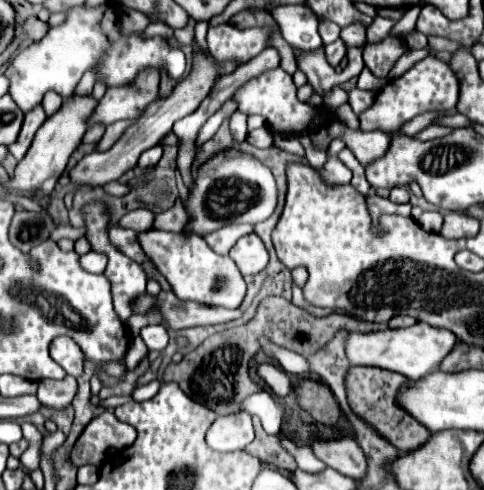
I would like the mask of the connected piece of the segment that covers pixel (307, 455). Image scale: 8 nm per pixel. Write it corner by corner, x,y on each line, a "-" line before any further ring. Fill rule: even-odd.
280,434
280,438
282,438
286,450
296,458
300,470
314,474
314,472
322,472
322,468
326,468
326,464
324,464
322,460
318,460
310,448
306,448
306,446
296,446
294,442
290,442
290,440
288,440
286,436
282,436
282,434

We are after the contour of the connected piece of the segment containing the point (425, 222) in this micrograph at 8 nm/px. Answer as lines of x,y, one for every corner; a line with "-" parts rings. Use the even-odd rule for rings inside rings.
424,212
418,220
418,224
428,232
438,232
442,228
442,214
438,212

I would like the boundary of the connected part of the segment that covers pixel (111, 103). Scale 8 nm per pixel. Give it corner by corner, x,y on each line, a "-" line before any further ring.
144,70
136,86
132,88
110,88
98,102
96,110
88,120
88,128
94,124
110,126
118,120
134,120
138,114
158,96
160,76
156,70

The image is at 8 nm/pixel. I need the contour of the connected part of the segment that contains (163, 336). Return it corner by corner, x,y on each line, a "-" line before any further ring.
144,326
140,330
140,338
150,350
164,350
168,344
168,330
164,326

